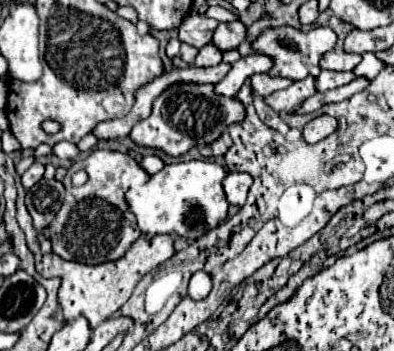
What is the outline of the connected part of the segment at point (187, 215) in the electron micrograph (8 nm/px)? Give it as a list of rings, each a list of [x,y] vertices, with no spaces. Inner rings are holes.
[[[192,160],[192,162],[168,164],[154,176],[150,176],[150,180],[144,182],[142,186],[130,188],[126,192],[126,204],[128,204],[130,212],[134,212],[134,216],[138,220],[138,228],[146,240],[160,236],[160,234],[168,234],[172,238],[184,238],[188,242],[194,242],[200,236],[204,236],[206,232],[210,232],[212,228],[216,228],[218,224],[222,224],[228,216],[228,200],[222,190],[224,176],[226,176],[226,170],[222,166],[218,166],[214,160]]]

